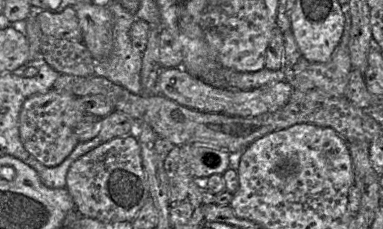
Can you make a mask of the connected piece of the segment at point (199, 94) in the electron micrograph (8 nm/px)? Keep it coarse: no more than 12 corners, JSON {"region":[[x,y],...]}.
{"region":[[161,68],[155,93],[184,107],[242,117],[277,111],[285,80],[219,88],[182,68]]}

